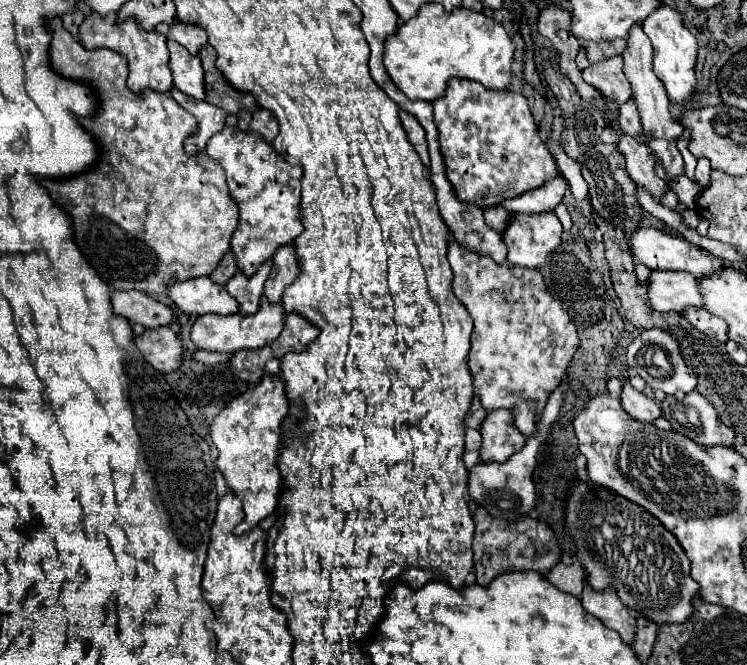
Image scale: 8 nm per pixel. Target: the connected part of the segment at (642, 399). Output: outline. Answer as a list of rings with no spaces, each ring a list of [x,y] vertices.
[[[625,382],[623,386],[621,404],[627,410],[627,414],[639,422],[655,422],[661,416],[659,404],[653,398],[643,396],[643,392],[637,392],[635,388],[631,388],[629,382]]]

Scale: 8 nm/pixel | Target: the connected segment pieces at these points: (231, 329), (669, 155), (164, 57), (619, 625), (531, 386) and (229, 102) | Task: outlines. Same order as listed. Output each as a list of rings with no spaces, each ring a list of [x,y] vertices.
[[[267,300],[261,302],[259,312],[253,316],[241,316],[241,314],[231,314],[231,316],[219,316],[219,314],[203,314],[197,318],[197,322],[191,328],[191,342],[209,352],[223,352],[223,354],[233,354],[237,350],[255,350],[271,344],[283,330],[283,308],[281,304],[269,304]]]
[[[633,24],[633,28],[629,30],[629,36],[627,36],[627,48],[623,52],[623,60],[625,60],[625,76],[631,84],[631,90],[633,90],[633,100],[639,108],[639,116],[641,116],[641,126],[643,126],[643,132],[645,132],[645,138],[651,138],[647,140],[647,148],[651,150],[655,162],[659,162],[667,172],[665,172],[665,184],[667,184],[667,192],[663,192],[661,196],[661,204],[669,210],[677,210],[679,206],[679,198],[677,194],[671,190],[671,182],[677,180],[679,176],[685,174],[685,162],[683,162],[683,156],[681,152],[677,150],[677,138],[681,136],[683,132],[683,126],[673,120],[669,116],[669,98],[667,98],[667,92],[665,92],[665,86],[661,84],[661,80],[657,80],[653,68],[651,68],[651,42],[649,38],[645,36],[641,24]]]
[[[93,12],[79,26],[79,40],[81,40],[81,46],[87,48],[87,50],[109,48],[109,50],[119,52],[129,64],[129,82],[127,82],[127,86],[135,94],[143,94],[145,90],[155,90],[155,92],[161,92],[161,94],[169,94],[169,88],[173,88],[171,70],[167,66],[169,64],[167,38],[163,34],[143,30],[133,18],[117,24],[117,14],[99,16],[97,12]]]
[[[585,584],[585,590],[583,590],[583,608],[593,614],[595,618],[599,618],[607,628],[611,630],[617,630],[621,640],[625,644],[633,644],[635,640],[635,630],[637,630],[637,622],[635,618],[631,616],[631,612],[619,602],[617,594],[609,588],[609,590],[601,590],[601,592],[595,592],[593,588],[589,588]]]
[[[455,240],[449,244],[447,256],[453,268],[453,292],[459,298],[459,302],[469,310],[475,322],[475,328],[471,334],[471,350],[469,350],[469,370],[473,376],[475,396],[479,396],[485,410],[505,408],[513,412],[513,420],[517,428],[525,436],[529,436],[529,426],[533,434],[535,422],[539,420],[549,394],[565,378],[565,368],[579,346],[577,328],[569,320],[563,306],[547,292],[547,286],[539,270],[517,268],[507,260],[503,264],[497,264],[487,256],[467,252]]]
[[[211,46],[203,48],[199,52],[201,60],[203,60],[203,68],[205,68],[205,92],[207,92],[207,102],[215,104],[219,108],[223,108],[227,114],[237,114],[241,110],[249,110],[253,112],[257,108],[255,98],[251,94],[241,94],[237,90],[233,90],[225,78],[221,76],[221,72],[217,72],[215,68],[215,50]]]

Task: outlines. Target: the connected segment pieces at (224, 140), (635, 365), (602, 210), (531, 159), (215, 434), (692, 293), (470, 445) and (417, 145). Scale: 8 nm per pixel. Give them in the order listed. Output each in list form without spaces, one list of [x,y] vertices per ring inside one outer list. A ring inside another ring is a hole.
[[[223,128],[207,142],[203,152],[225,170],[229,194],[239,208],[239,226],[229,242],[231,252],[237,268],[245,276],[253,276],[277,248],[291,244],[303,232],[299,212],[303,170],[287,164],[261,134],[241,132],[237,128]]]
[[[659,328],[645,330],[633,340],[633,344],[627,348],[627,366],[635,374],[639,374],[651,388],[659,388],[665,394],[687,394],[697,386],[697,374],[683,360],[679,342],[669,332]]]
[[[551,62],[545,64],[545,80],[551,86],[561,110],[563,110],[563,120],[565,120],[565,130],[561,134],[561,144],[567,156],[575,158],[581,162],[581,172],[583,178],[589,184],[589,196],[593,202],[593,208],[607,220],[613,220],[617,226],[621,226],[627,234],[637,230],[637,222],[641,216],[641,206],[635,198],[635,184],[631,182],[627,170],[625,170],[625,158],[617,150],[615,144],[603,144],[599,140],[599,134],[605,128],[605,114],[601,114],[591,102],[583,100],[575,86],[569,82],[567,76],[559,72],[557,66]]]
[[[453,78],[445,96],[433,102],[433,120],[439,130],[447,180],[463,202],[495,206],[557,176],[555,160],[539,138],[523,94],[493,92],[479,82]]]
[[[263,374],[263,380],[255,388],[233,398],[231,404],[211,422],[211,438],[219,450],[217,468],[227,486],[243,502],[245,522],[251,526],[275,512],[277,496],[283,488],[275,464],[277,446],[281,440],[281,422],[289,412],[289,402],[283,390],[285,382],[279,376]]]
[[[653,270],[647,280],[651,308],[657,312],[681,312],[687,306],[701,306],[697,278],[687,272]]]
[[[467,430],[465,432],[465,450],[479,450],[479,446],[481,446],[479,430]]]
[[[399,110],[399,118],[401,118],[401,124],[407,132],[407,138],[409,142],[413,144],[413,148],[417,150],[417,154],[421,156],[423,164],[429,166],[429,154],[427,154],[427,142],[425,142],[425,130],[421,128],[421,124],[405,110]]]

